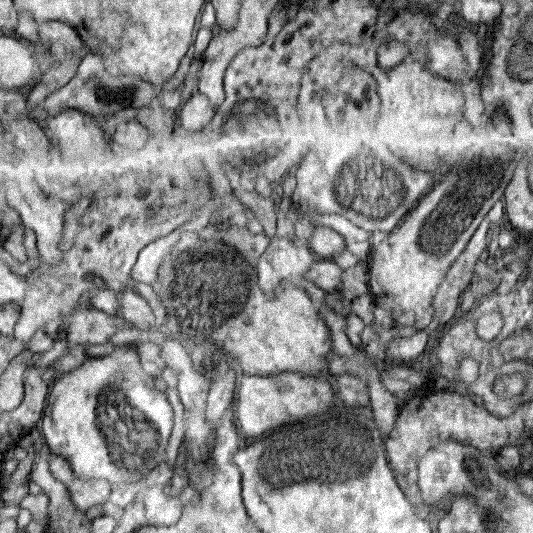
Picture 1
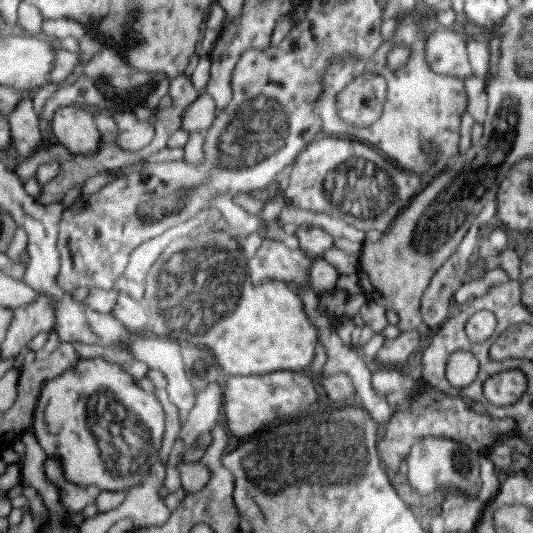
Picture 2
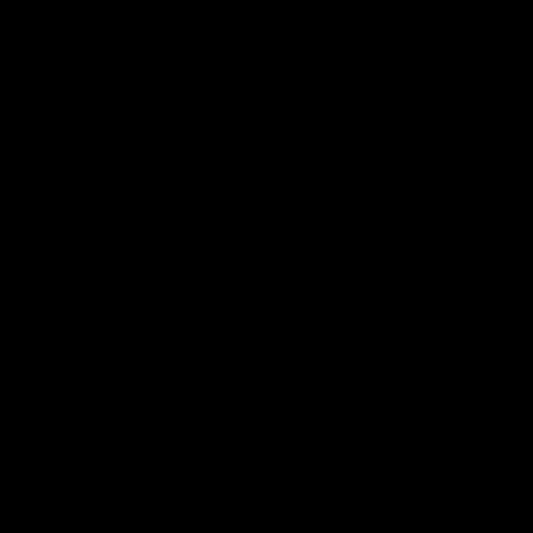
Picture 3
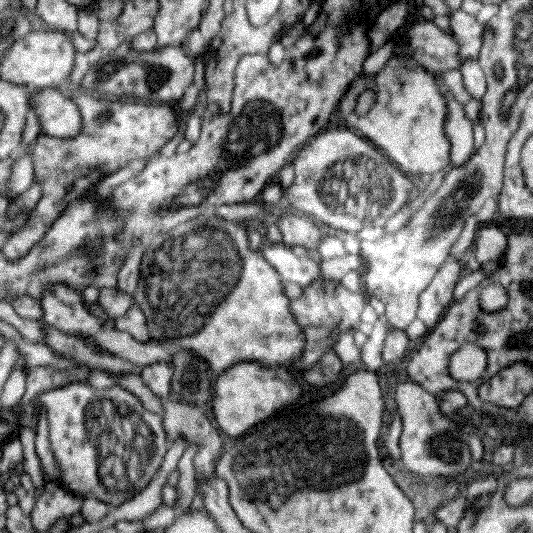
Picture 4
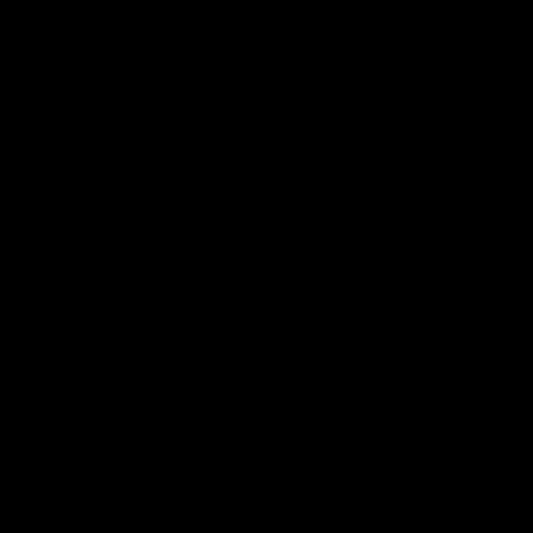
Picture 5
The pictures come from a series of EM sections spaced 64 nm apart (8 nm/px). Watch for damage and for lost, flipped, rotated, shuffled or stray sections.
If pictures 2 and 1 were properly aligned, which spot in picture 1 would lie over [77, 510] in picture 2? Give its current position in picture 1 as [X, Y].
[85, 509]

